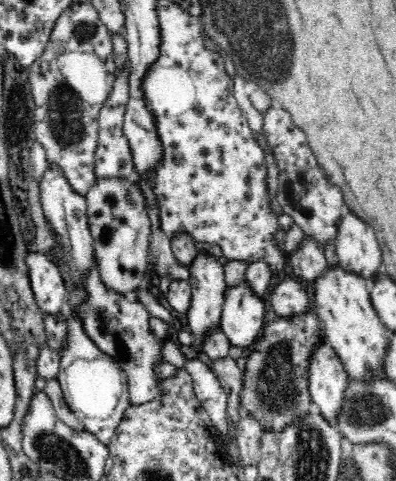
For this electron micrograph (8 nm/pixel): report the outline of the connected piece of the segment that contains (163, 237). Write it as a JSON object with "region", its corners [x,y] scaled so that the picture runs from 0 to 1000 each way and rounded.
{"region":[[[356,378],[348,385],[366,412],[376,457],[384,462],[384,472],[379,474],[384,478],[379,486],[379,541],[391,549],[396,584],[407,584],[414,578],[475,582],[480,574],[477,555],[447,545],[432,511],[432,497],[404,476],[402,428],[391,424],[396,407],[386,399],[386,391],[376,378]]]}

